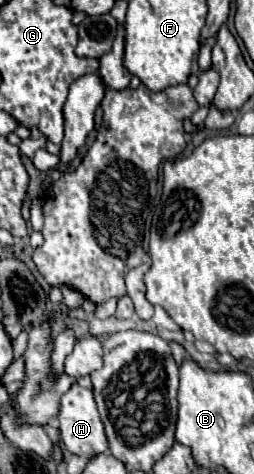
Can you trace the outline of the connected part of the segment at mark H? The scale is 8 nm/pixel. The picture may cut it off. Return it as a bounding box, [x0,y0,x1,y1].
[58,384,108,458]

